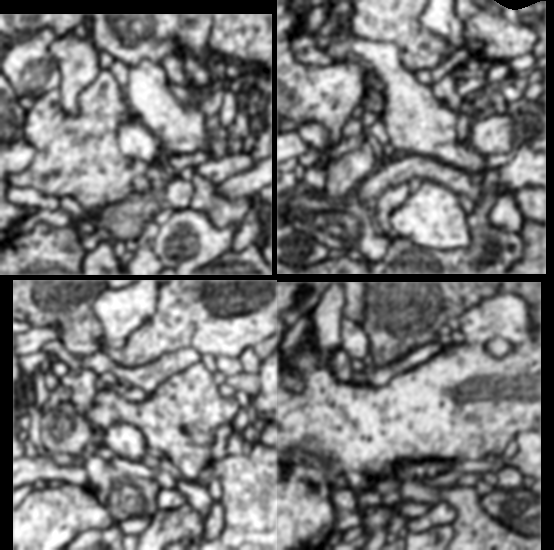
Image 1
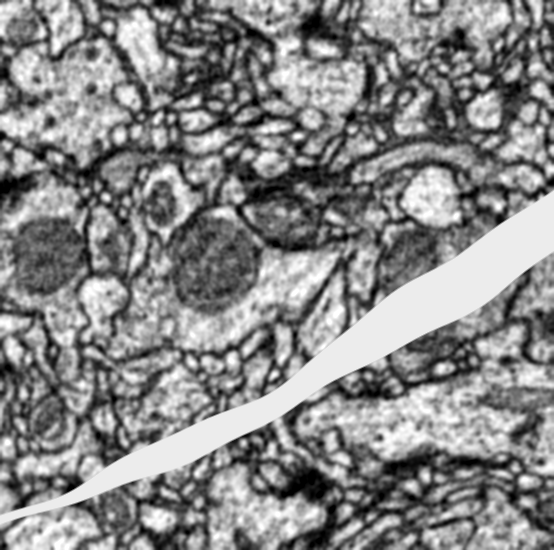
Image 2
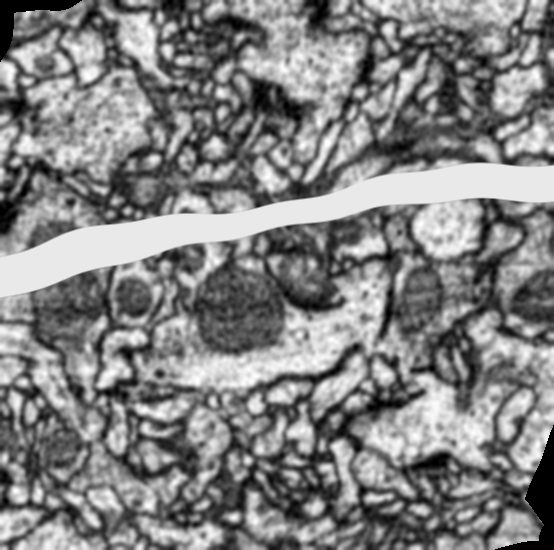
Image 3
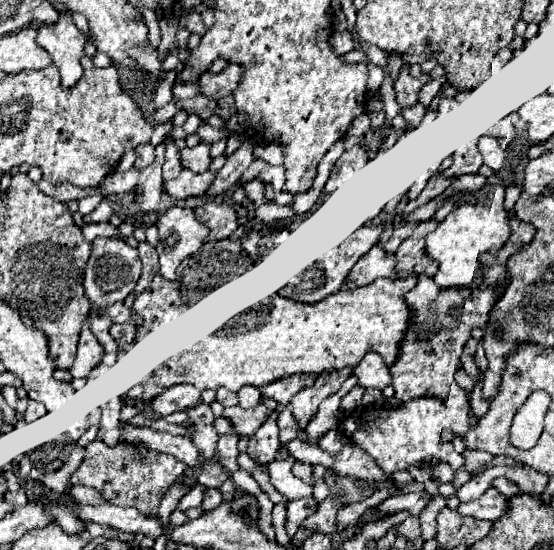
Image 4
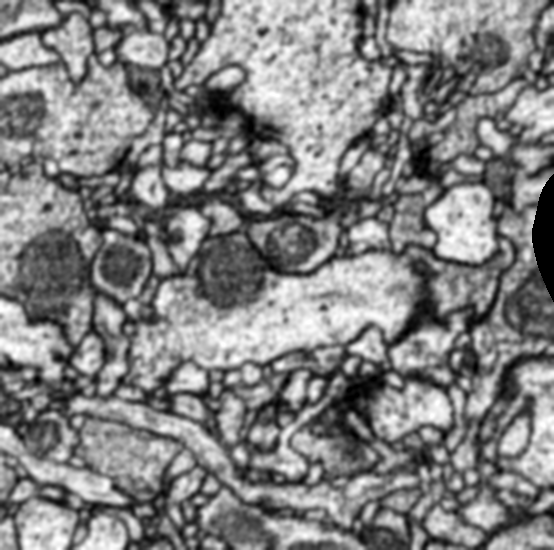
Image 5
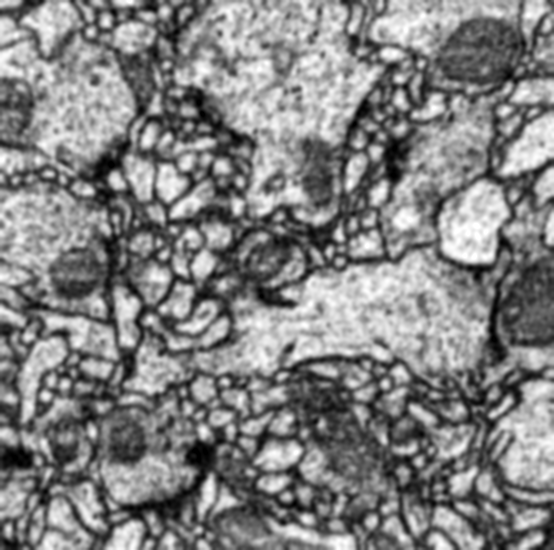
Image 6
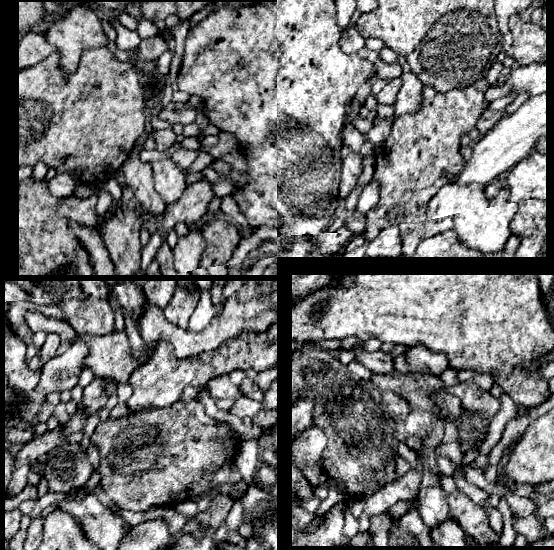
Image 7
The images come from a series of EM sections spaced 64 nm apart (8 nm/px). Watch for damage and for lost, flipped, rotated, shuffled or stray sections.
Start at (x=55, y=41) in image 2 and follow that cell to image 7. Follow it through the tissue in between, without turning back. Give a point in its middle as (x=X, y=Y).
(x=82, y=29)

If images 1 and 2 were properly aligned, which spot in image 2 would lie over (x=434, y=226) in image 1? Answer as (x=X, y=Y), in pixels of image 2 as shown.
(x=431, y=203)

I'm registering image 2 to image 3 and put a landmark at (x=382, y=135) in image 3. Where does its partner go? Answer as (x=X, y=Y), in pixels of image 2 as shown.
(x=385, y=144)

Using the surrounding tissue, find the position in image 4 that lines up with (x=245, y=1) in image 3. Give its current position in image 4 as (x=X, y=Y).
(x=244, y=33)

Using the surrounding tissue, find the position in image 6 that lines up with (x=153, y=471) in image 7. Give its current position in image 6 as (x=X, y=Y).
(x=141, y=469)

